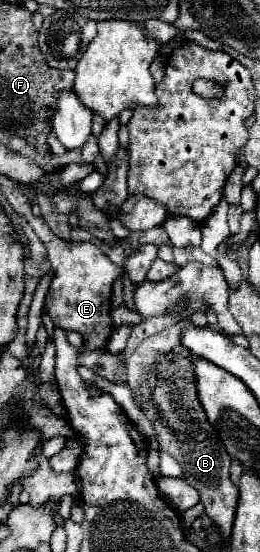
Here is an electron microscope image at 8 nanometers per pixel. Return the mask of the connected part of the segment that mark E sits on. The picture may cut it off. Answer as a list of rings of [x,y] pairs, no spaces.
[[[35,217],[35,223],[29,223],[29,225],[37,233],[37,237],[43,241],[51,269],[55,273],[49,293],[45,297],[45,311],[49,313],[55,325],[61,325],[63,329],[79,331],[91,349],[103,349],[113,331],[111,317],[109,317],[111,285],[123,273],[123,269],[111,263],[109,257],[93,243],[87,243],[87,241],[75,243],[53,235],[53,231],[45,225],[43,219]]]

